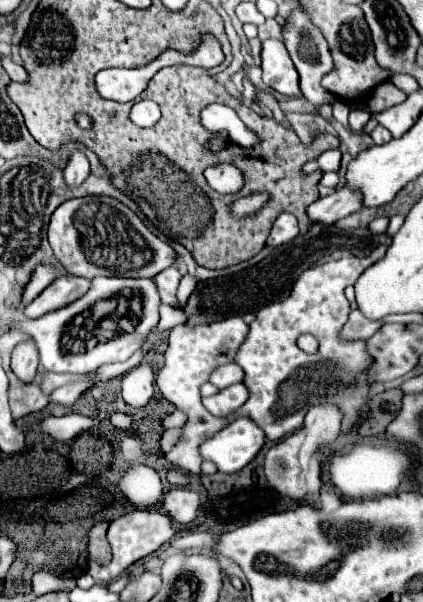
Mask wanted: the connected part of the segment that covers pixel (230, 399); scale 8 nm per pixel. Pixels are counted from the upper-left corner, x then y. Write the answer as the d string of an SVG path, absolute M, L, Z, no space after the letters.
M236 383L236 385L230 385L230 387L218 391L212 397L204 397L202 403L212 415L224 417L230 411L236 411L240 405L244 405L246 399L248 399L248 391L244 389L242 383Z

